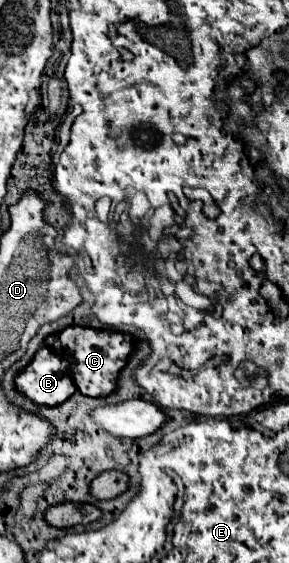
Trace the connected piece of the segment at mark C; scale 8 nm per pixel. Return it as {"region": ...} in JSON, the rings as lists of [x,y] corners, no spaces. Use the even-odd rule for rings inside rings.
{"region":[[[68,326],[56,334],[50,334],[44,342],[54,352],[64,352],[70,356],[74,366],[74,384],[86,396],[108,396],[116,388],[118,372],[124,368],[126,358],[132,350],[132,338],[114,330],[94,330],[84,326]]]}

